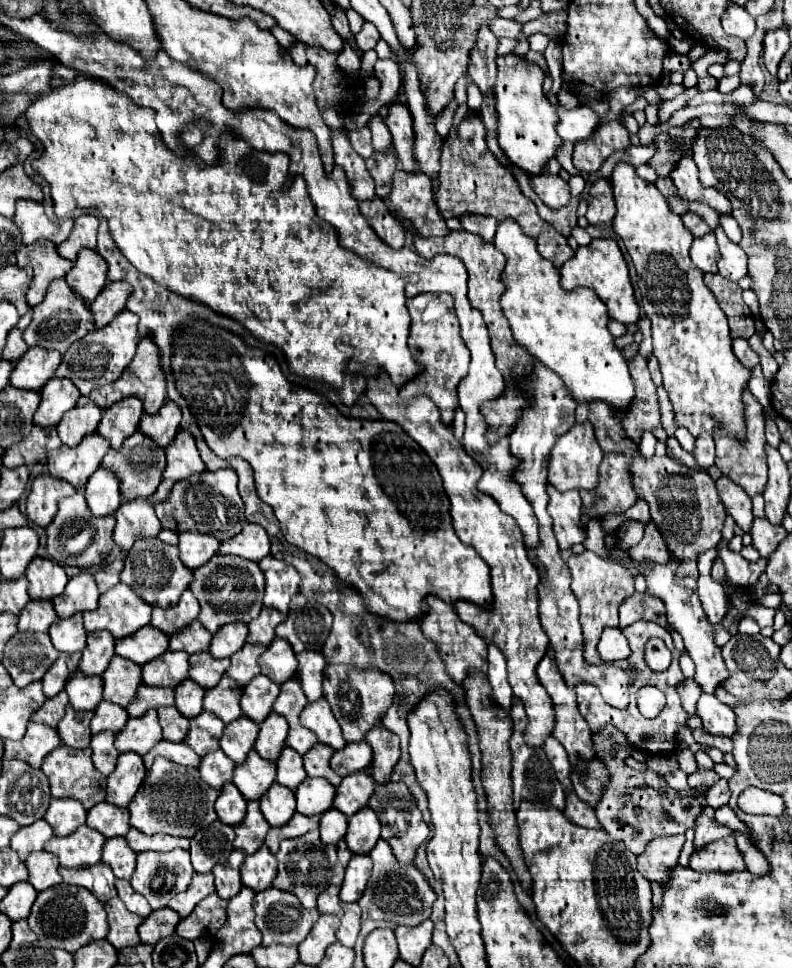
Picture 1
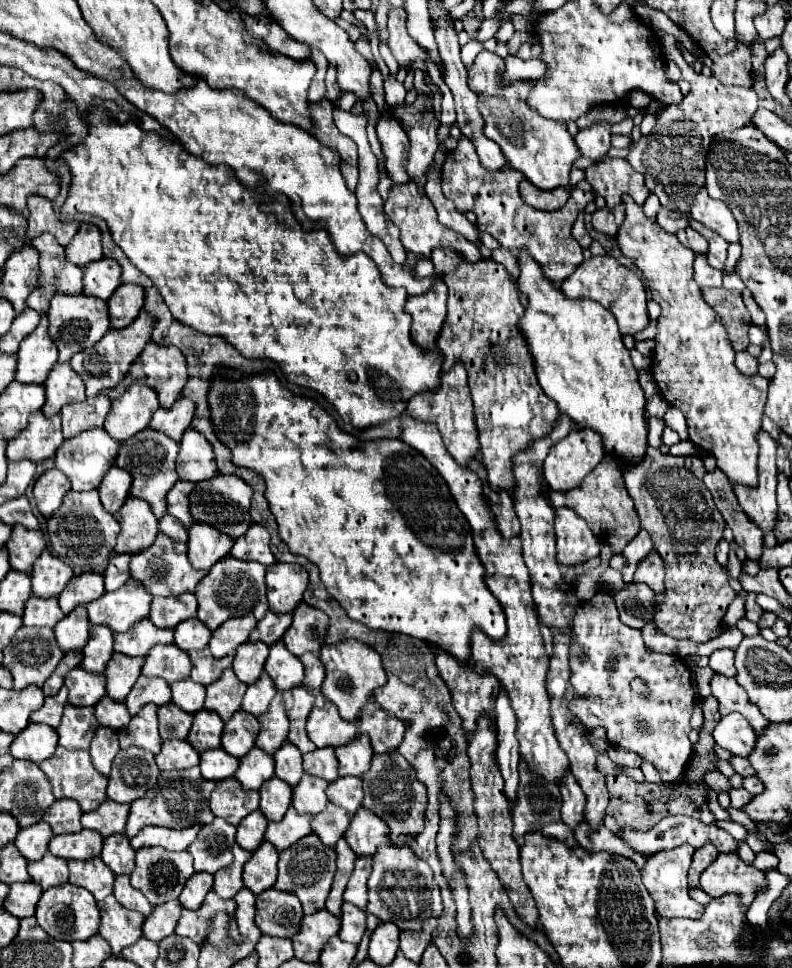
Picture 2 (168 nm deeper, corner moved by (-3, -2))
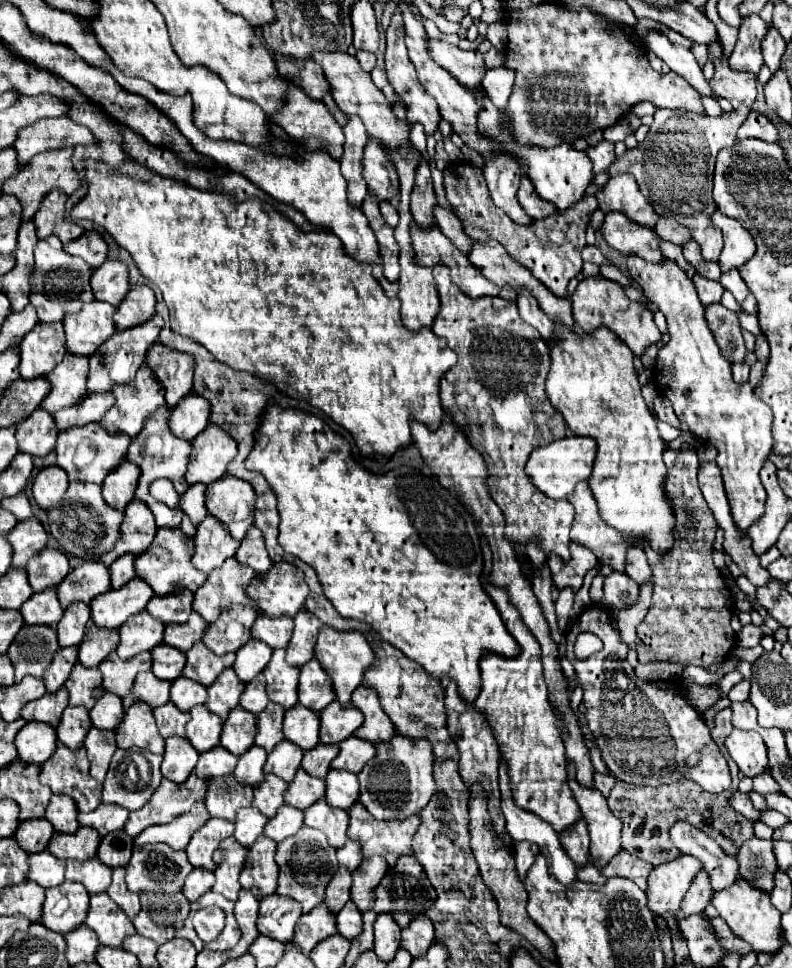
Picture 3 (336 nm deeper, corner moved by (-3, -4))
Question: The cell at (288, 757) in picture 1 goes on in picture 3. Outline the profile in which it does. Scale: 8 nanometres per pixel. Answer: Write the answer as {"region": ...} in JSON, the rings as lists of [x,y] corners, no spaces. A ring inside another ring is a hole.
{"region":[[[280,742],[280,746],[276,746],[270,754],[268,754],[268,760],[266,760],[266,766],[264,766],[264,772],[266,774],[276,774],[278,778],[286,780],[286,782],[292,782],[292,778],[296,776],[296,770],[300,768],[300,762],[302,762],[302,750],[292,744],[292,742]]]}

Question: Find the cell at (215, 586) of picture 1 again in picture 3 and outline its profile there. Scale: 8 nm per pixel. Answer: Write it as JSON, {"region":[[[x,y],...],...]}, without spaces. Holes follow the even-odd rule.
{"region":[[[236,558],[224,560],[224,564],[208,574],[208,580],[194,592],[194,612],[198,612],[208,624],[216,622],[222,610],[232,604],[244,604],[256,608],[256,602],[246,596],[246,586],[254,578],[254,570],[236,562]]]}

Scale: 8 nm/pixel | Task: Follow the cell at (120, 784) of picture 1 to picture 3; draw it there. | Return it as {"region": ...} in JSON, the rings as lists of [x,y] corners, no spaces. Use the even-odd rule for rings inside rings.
{"region":[[[136,748],[116,750],[112,756],[112,762],[110,762],[108,776],[104,780],[102,802],[104,804],[118,804],[126,810],[140,810],[150,800],[154,790],[160,786],[160,780],[162,780],[160,764],[162,764],[162,756],[150,754],[146,750],[136,750]]]}

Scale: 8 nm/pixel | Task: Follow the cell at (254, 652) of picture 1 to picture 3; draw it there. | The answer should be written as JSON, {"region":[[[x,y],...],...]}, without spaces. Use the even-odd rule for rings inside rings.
{"region":[[[252,638],[246,646],[242,646],[236,652],[234,672],[246,684],[246,682],[250,682],[252,678],[256,678],[264,670],[264,666],[268,664],[270,656],[272,656],[272,648],[266,646],[264,642],[260,642],[260,640]]]}

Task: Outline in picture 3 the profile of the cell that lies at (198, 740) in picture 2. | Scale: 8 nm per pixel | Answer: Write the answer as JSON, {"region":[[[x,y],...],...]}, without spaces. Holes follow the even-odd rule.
{"region":[[[194,706],[190,716],[192,718],[186,726],[186,738],[200,754],[212,750],[220,742],[220,732],[224,726],[222,718],[212,714],[206,706]]]}

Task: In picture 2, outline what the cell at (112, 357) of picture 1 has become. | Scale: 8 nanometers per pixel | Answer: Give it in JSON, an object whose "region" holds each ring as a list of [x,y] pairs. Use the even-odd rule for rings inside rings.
{"region":[[[142,312],[138,316],[138,320],[134,320],[128,328],[110,330],[108,334],[104,334],[104,338],[94,348],[88,348],[72,358],[70,364],[78,372],[78,376],[82,378],[82,382],[86,386],[86,396],[96,396],[102,390],[116,388],[126,378],[130,364],[138,358],[138,354],[150,342],[152,324],[156,324],[156,320],[152,320],[152,316],[148,316],[148,312]]]}

